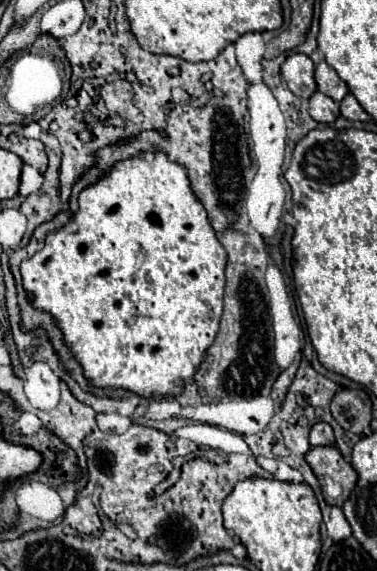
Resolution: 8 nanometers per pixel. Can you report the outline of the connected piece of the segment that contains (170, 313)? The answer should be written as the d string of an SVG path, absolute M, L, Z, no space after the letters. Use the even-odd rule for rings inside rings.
M144 152L126 160L116 162L114 166L108 168L108 172L96 182L86 186L80 196L78 196L78 212L72 216L72 220L62 226L60 230L48 232L46 234L46 244L42 252L36 252L32 258L24 260L20 264L20 274L22 274L22 286L26 292L32 294L30 304L34 310L46 312L54 318L58 328L62 330L66 346L72 350L80 366L84 368L84 376L98 388L124 388L130 390L138 396L150 398L150 396L178 396L184 392L184 384L194 382L194 374L206 354L206 350L214 344L218 326L220 326L220 316L222 316L222 306L224 306L224 268L226 268L226 250L216 238L214 228L210 226L210 218L202 202L194 196L190 190L190 178L186 168L182 168L176 162L170 162L164 152L154 152L154 162L146 162ZM104 190L116 190L104 204Z

